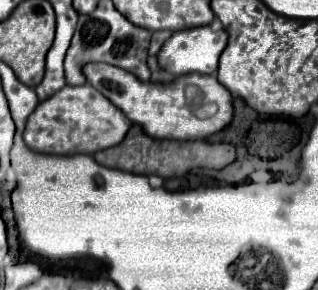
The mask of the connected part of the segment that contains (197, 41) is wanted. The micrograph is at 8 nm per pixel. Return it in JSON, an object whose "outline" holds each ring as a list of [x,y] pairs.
{"outline":[[[198,26],[198,28],[178,30],[164,42],[162,50],[158,52],[158,66],[176,78],[194,74],[194,72],[212,76],[218,70],[218,58],[224,52],[226,44],[228,44],[228,32],[224,28],[212,30],[210,26]]]}

